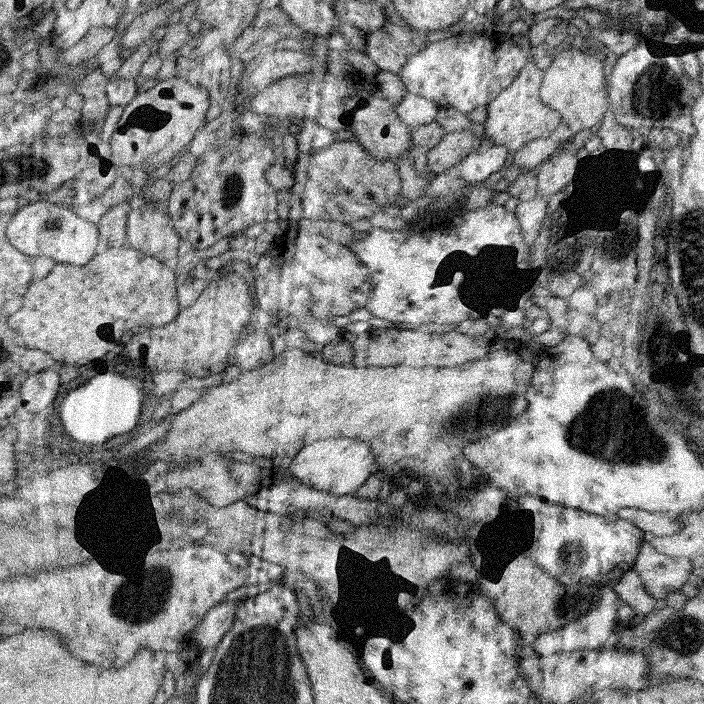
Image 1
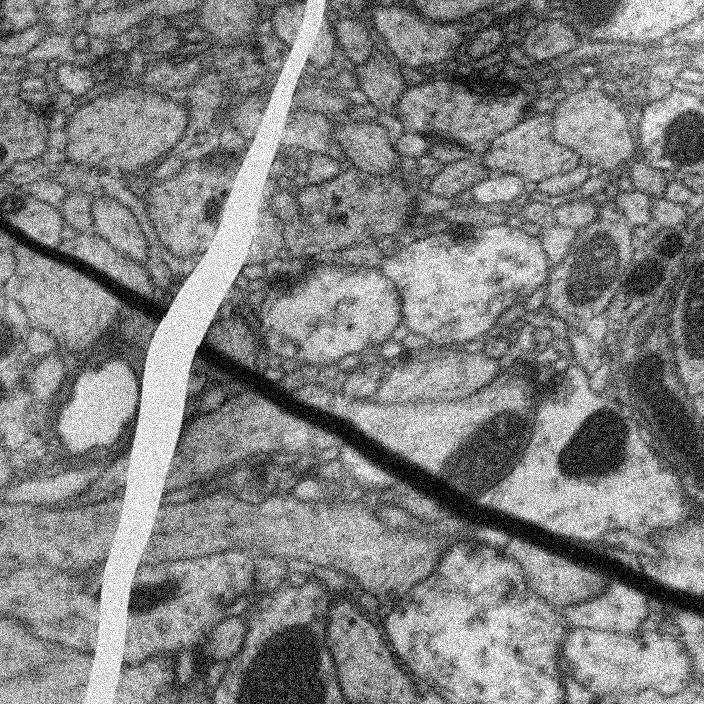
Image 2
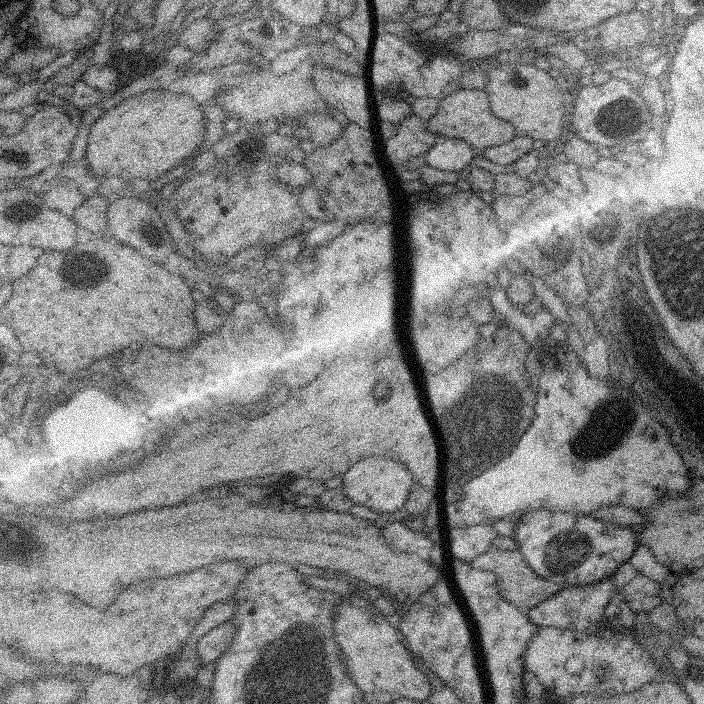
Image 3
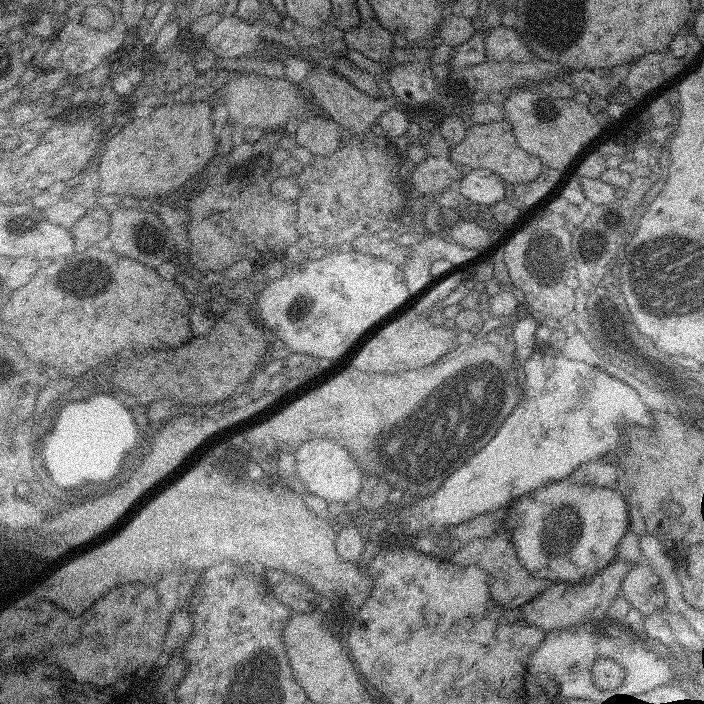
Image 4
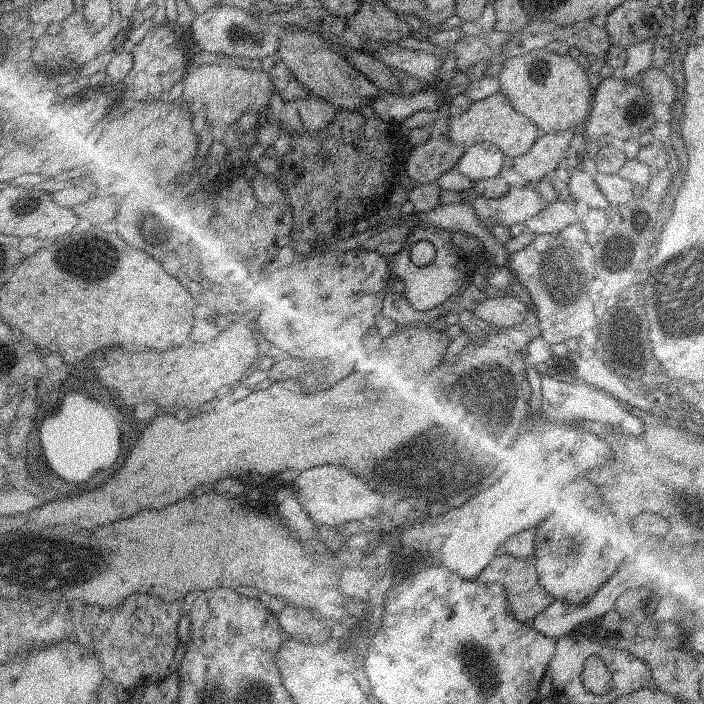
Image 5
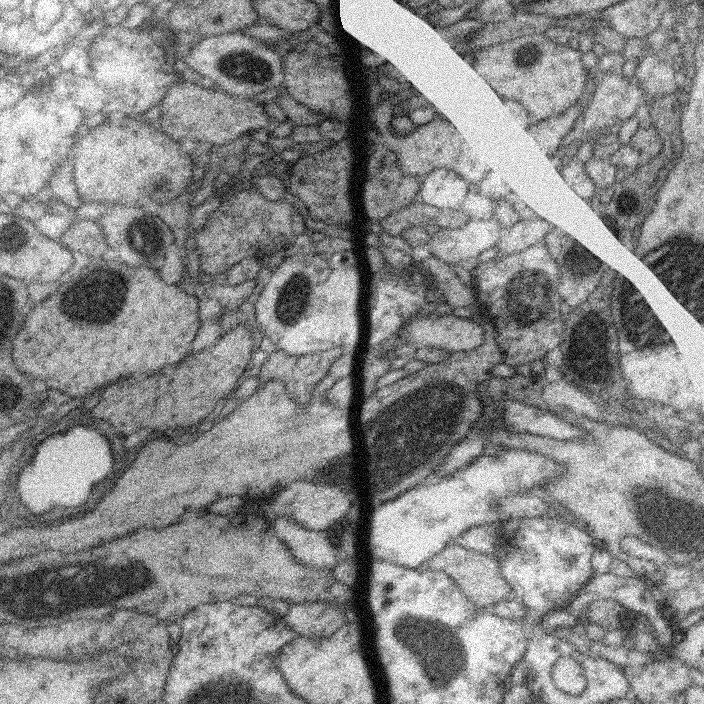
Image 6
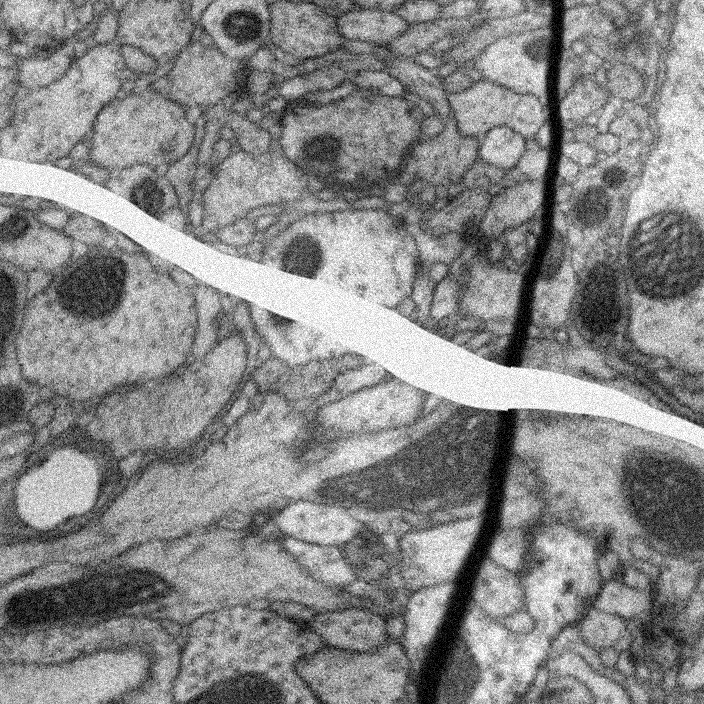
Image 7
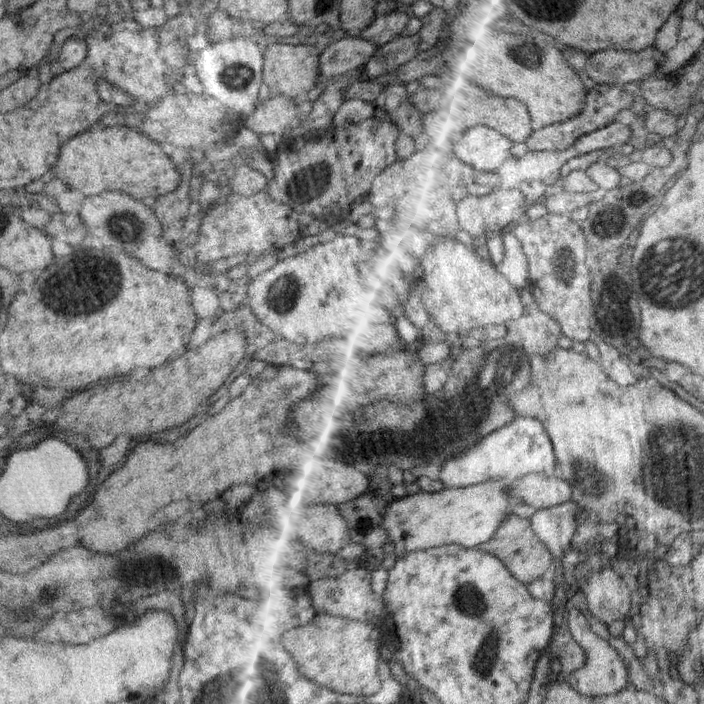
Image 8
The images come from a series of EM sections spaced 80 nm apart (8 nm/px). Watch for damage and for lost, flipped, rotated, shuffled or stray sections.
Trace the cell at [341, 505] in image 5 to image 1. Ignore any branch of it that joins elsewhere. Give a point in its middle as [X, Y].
[335, 464]

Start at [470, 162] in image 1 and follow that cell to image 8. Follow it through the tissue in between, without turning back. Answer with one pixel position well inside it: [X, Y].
[485, 149]

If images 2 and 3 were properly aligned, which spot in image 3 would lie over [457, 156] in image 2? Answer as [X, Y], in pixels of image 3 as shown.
[409, 117]

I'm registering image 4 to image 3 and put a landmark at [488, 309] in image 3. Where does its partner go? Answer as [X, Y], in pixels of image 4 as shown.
[476, 318]

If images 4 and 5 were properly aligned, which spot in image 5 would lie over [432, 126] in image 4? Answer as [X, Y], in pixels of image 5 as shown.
[442, 106]

